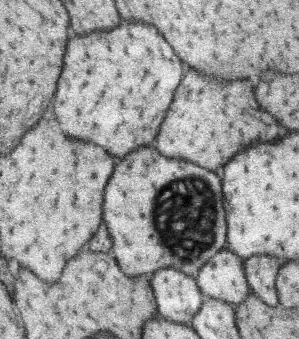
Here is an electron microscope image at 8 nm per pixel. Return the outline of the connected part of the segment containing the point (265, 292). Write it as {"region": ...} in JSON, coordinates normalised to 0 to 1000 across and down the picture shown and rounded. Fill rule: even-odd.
{"region":[[[870,749],[823,764],[816,785],[839,861],[896,903],[933,903],[923,861],[923,808],[936,791],[930,767],[893,749]]]}

